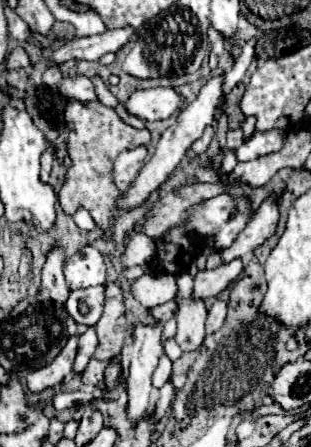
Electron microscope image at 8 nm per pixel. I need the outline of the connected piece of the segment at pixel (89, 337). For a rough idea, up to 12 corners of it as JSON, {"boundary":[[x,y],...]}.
{"boundary":[[95,326],[79,336],[73,370],[81,374],[97,346]]}

